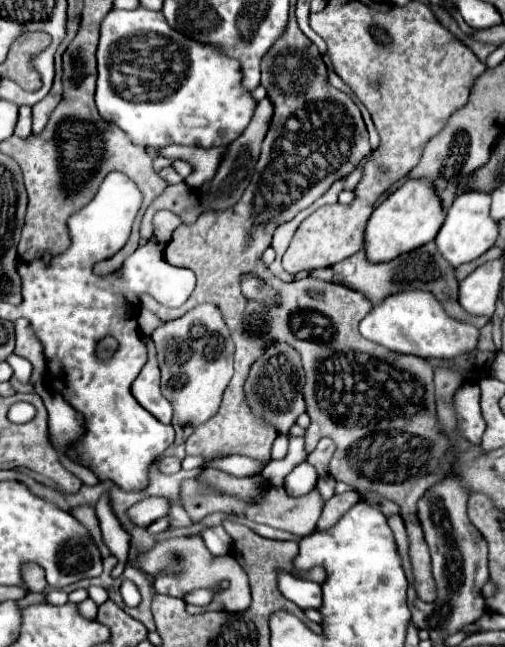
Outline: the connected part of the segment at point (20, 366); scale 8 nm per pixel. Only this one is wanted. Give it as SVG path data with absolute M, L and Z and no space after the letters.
M10 355L6 361L12 365L14 377L16 377L20 383L28 383L28 381L30 381L30 375L32 375L32 365L30 365L30 361L26 361L24 357L18 357L18 355Z

